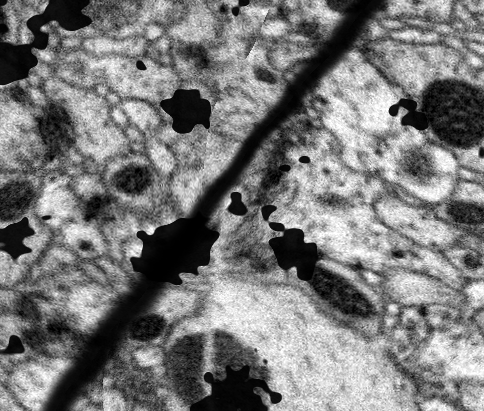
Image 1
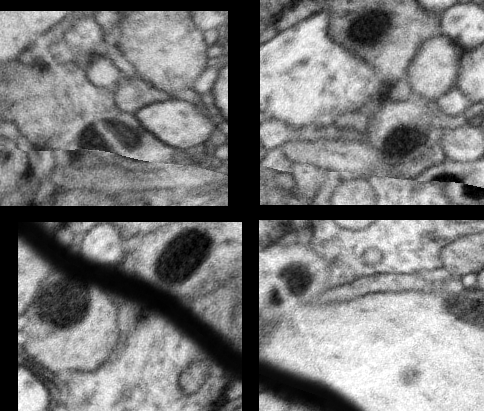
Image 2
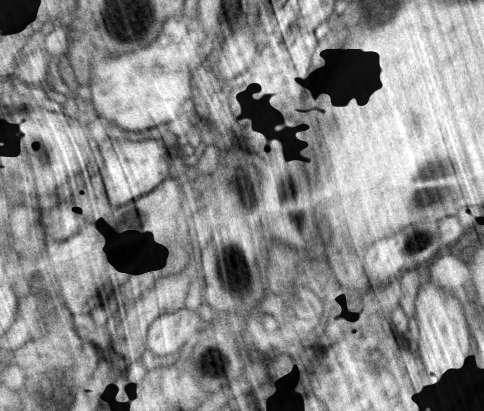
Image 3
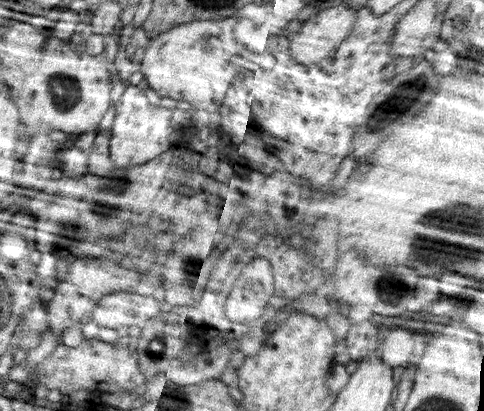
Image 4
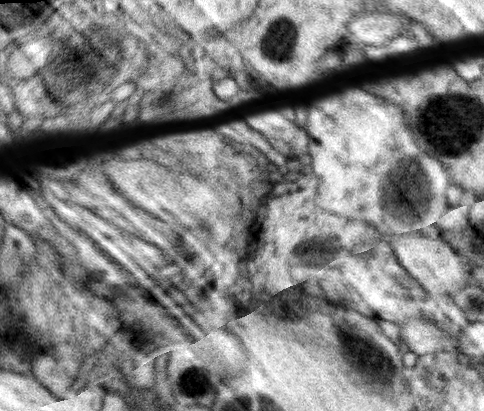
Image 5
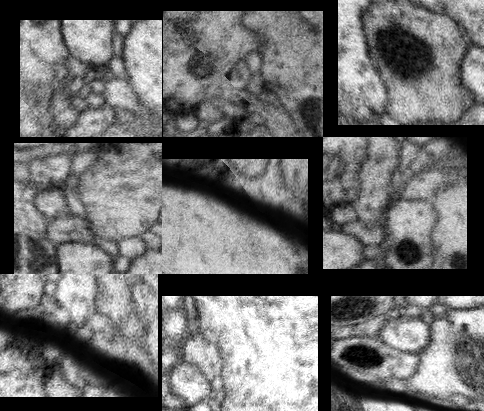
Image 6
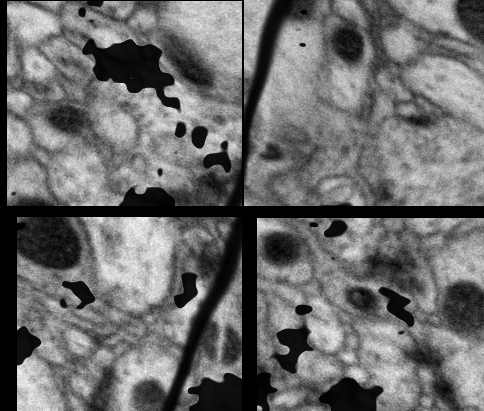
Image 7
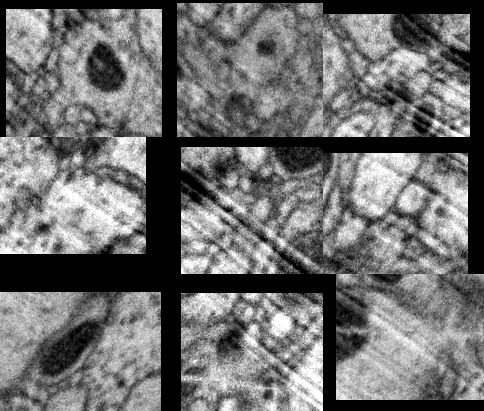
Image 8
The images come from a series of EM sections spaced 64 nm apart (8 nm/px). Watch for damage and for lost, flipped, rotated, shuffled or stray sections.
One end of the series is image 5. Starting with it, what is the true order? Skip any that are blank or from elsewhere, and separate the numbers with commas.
5, 1, 8, 4, 7, 3, 6, 2

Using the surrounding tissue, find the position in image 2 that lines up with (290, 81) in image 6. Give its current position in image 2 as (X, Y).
(57, 128)

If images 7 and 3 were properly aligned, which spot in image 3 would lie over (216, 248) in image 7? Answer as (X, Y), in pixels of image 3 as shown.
(192, 152)

